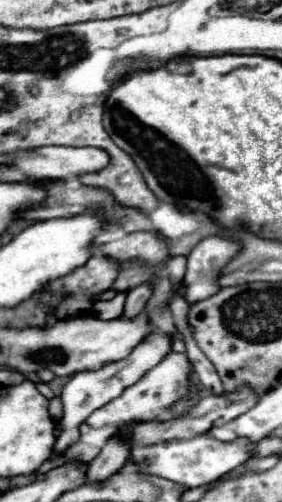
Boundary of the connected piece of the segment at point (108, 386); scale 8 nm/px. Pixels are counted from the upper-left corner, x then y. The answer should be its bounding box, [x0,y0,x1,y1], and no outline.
[54,335,170,453]

